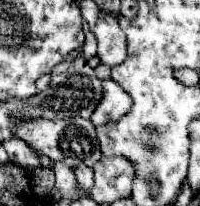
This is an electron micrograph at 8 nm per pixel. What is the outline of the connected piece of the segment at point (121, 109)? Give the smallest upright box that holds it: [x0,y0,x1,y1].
[90,77,132,127]

